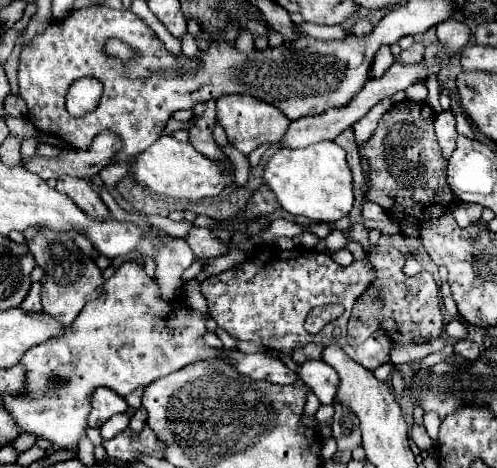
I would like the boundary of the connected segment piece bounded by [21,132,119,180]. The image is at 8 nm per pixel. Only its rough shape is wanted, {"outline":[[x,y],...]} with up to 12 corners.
{"outline":[[103,132],[89,150],[67,148],[55,158],[25,158],[21,166],[43,176],[89,180],[119,150]]}

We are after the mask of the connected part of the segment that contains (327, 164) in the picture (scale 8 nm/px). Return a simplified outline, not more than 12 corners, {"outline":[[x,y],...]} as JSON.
{"outline":[[279,148],[263,184],[281,208],[337,222],[353,208],[345,150]]}

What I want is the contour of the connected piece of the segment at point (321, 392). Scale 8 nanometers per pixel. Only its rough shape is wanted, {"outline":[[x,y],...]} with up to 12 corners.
{"outline":[[305,360],[297,376],[331,404],[337,374],[323,360]]}

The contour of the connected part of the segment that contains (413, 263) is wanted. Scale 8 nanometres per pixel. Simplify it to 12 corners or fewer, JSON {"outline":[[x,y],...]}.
{"outline":[[405,254],[403,272],[417,276],[423,272],[423,264],[415,254]]}

